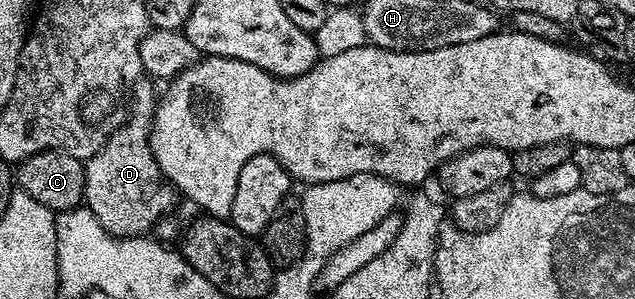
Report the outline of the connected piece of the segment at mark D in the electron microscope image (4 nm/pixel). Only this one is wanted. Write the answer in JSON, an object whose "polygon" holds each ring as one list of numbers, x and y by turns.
{"polygon":[[148,115,137,116,121,125,121,129,111,134,109,141,99,149,85,165,85,199,84,203,99,218,99,222,113,236,144,236,152,233,152,228,160,222,173,208,175,189,159,170,159,162,155,162,155,154,149,145,149,129,151,120]]}

